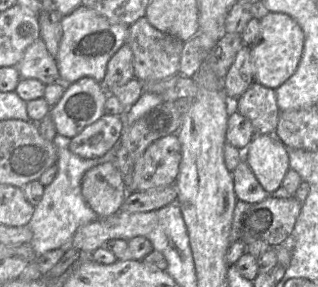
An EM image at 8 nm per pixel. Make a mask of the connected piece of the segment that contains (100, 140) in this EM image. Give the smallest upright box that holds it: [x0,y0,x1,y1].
[64,114,122,159]

